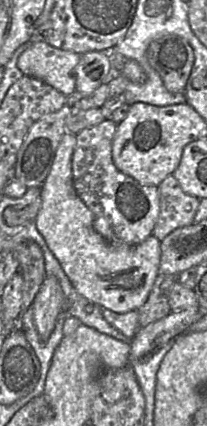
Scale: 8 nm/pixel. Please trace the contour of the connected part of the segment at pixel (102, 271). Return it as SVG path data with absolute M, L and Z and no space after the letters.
M66 132L41 187L42 201L36 227L80 295L101 309L116 313L137 311L147 301L159 274L161 242L152 234L139 244L129 245L108 241L96 232L94 214L74 188L72 156L75 145L76 134Z

